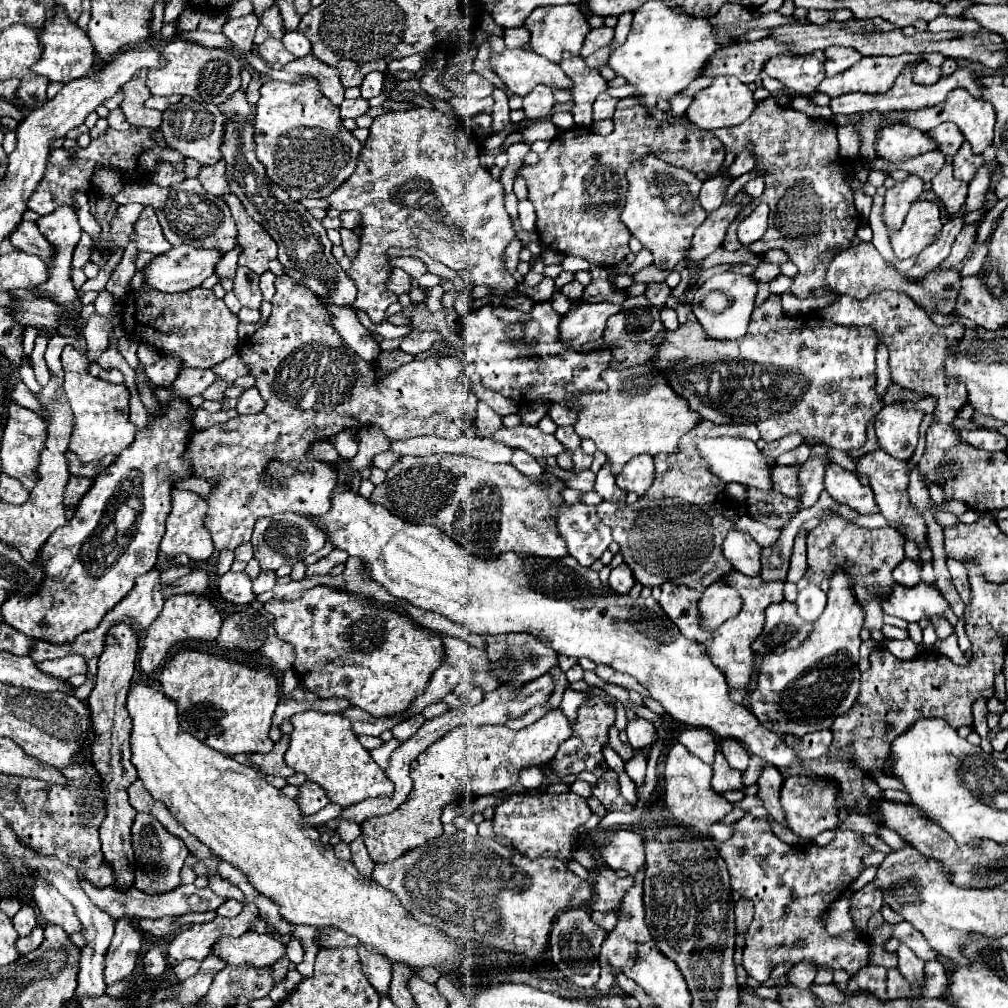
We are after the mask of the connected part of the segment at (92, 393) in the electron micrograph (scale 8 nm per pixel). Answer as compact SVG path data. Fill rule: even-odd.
M67 345L61 355L65 373L65 393L69 397L71 409L75 413L73 435L69 441L69 451L73 451L79 461L91 463L103 459L107 453L119 455L135 439L135 427L129 423L129 391L125 385L113 385L89 373L89 363L81 351Z

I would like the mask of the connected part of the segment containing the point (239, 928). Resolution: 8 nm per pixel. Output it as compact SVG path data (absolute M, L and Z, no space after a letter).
M247 903L243 911L233 917L215 917L209 923L203 925L193 925L189 929L181 929L169 943L167 947L167 961L169 965L177 965L183 959L199 959L203 961L211 953L211 945L221 937L221 935L233 935L241 937L251 929L251 925L259 919L259 909L255 903Z

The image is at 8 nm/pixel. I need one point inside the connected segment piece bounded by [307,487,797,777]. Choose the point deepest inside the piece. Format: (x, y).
(556, 599)

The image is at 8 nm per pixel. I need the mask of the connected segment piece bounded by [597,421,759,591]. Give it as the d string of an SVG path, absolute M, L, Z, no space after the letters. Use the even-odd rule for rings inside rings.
M702 421L681 438L677 453L653 457L655 459L655 479L653 479L653 485L651 485L649 493L641 495L635 505L619 507L619 505L605 503L605 501L599 503L597 515L601 517L601 521L605 525L609 525L613 529L613 533L615 533L613 539L621 545L621 555L623 555L625 563L631 567L633 577L643 587L659 587L665 581L677 581L679 577L691 577L691 589L703 591L719 575L731 571L729 561L725 561L725 557L721 553L721 543L723 543L727 531L735 529L733 523L723 519L723 515L721 515L723 507L725 507L725 503L721 503L725 499L721 495L725 483L719 481L715 475L711 475L707 471L707 463L695 453L697 449L693 447L697 437L719 437L723 435L745 437L745 439L757 441L759 439L759 429L755 425L735 425L735 423L717 425L711 421ZM689 523L695 525L695 529L699 529L699 531L687 531Z

